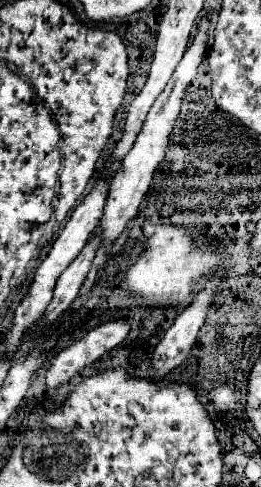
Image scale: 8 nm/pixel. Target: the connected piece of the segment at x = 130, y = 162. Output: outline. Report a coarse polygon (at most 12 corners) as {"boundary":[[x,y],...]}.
{"boundary":[[208,17],[158,95],[114,179],[96,231],[104,241],[82,285],[110,243],[136,215],[166,157],[184,91],[206,53]]}

